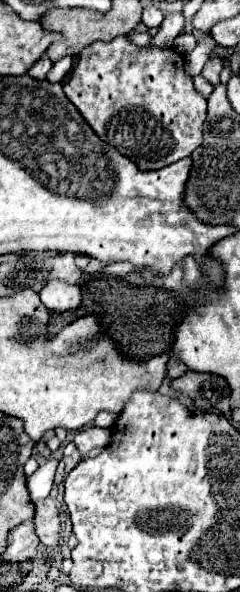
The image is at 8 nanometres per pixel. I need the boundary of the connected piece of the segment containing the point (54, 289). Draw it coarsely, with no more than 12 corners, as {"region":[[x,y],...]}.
{"region":[[52,280],[40,300],[52,312],[80,306],[80,286]]}

